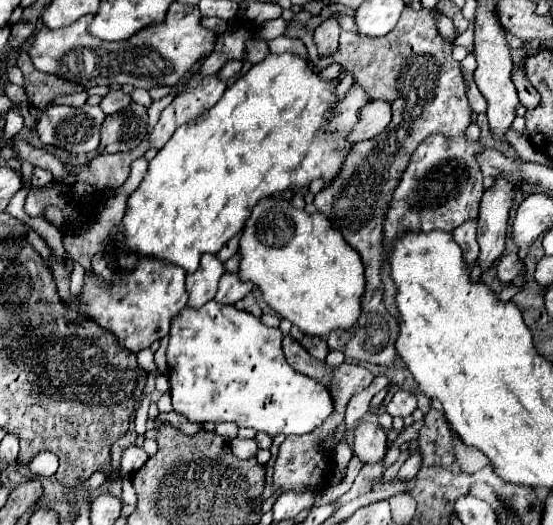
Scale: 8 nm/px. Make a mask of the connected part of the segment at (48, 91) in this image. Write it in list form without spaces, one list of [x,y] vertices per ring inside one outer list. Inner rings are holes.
[[[21,51],[17,55],[17,67],[23,71],[25,93],[27,93],[29,101],[31,101],[31,105],[35,105],[39,109],[45,109],[55,97],[73,95],[73,93],[83,91],[83,87],[79,87],[77,83],[59,79],[57,75],[37,71],[25,51]]]

